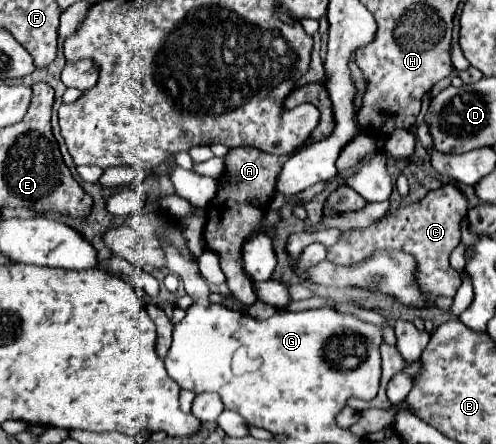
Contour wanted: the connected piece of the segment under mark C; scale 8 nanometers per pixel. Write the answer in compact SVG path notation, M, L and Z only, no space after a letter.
M442 185L436 191L429 191L428 195L421 201L400 206L392 215L382 217L380 221L376 221L374 225L370 225L364 231L342 233L338 243L328 247L326 259L332 261L332 263L338 263L338 265L354 265L354 263L360 263L366 257L370 257L374 251L398 249L398 251L404 251L404 253L408 253L408 255L412 255L416 259L416 281L418 281L418 287L422 289L424 295L430 295L434 299L438 299L438 297L454 297L458 287L460 287L460 283L462 283L462 277L460 277L458 271L454 271L450 267L448 259L450 259L452 249L460 243L460 221L466 217L466 211L468 211L466 197L454 185Z

